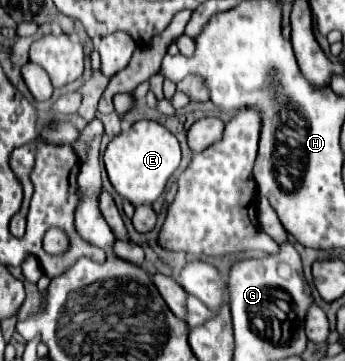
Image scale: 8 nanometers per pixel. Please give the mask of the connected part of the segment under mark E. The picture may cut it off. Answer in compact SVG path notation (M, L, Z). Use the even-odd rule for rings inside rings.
M138 120L132 124L128 132L118 134L108 144L104 152L104 164L114 190L122 198L132 202L134 206L152 204L162 196L168 178L180 164L180 144L176 136L170 130L166 130L162 124L150 120Z

